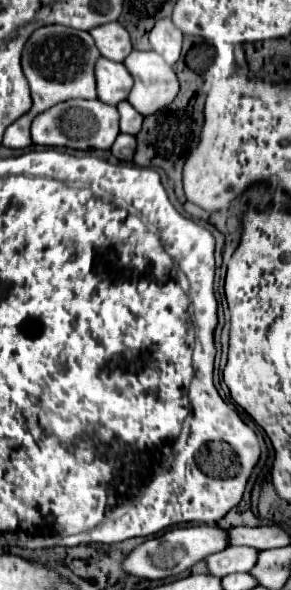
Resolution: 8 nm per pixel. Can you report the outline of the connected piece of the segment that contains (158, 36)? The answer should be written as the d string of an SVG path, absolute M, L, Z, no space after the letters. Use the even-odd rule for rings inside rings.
M161 18L149 32L149 42L155 52L159 52L167 64L175 64L181 56L183 32L171 22L171 18Z

